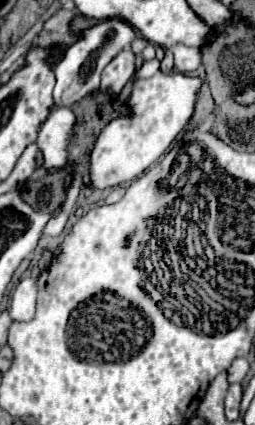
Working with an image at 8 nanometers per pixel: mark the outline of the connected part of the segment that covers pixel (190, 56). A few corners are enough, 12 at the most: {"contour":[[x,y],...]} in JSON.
{"contour":[[172,47],[174,69],[192,73],[201,64],[198,47]]}

